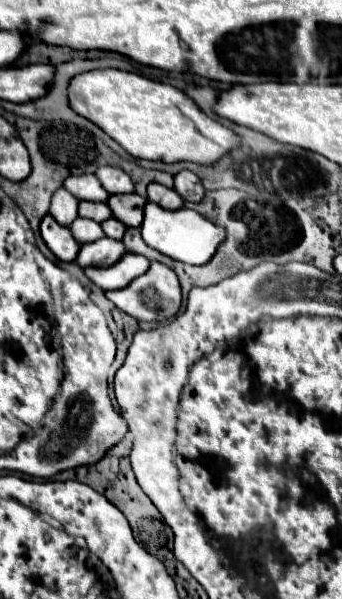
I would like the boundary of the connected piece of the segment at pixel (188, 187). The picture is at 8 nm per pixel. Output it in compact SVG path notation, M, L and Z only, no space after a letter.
M182 170L174 176L174 190L182 196L182 200L188 200L188 202L200 202L206 194L202 180L190 170Z

